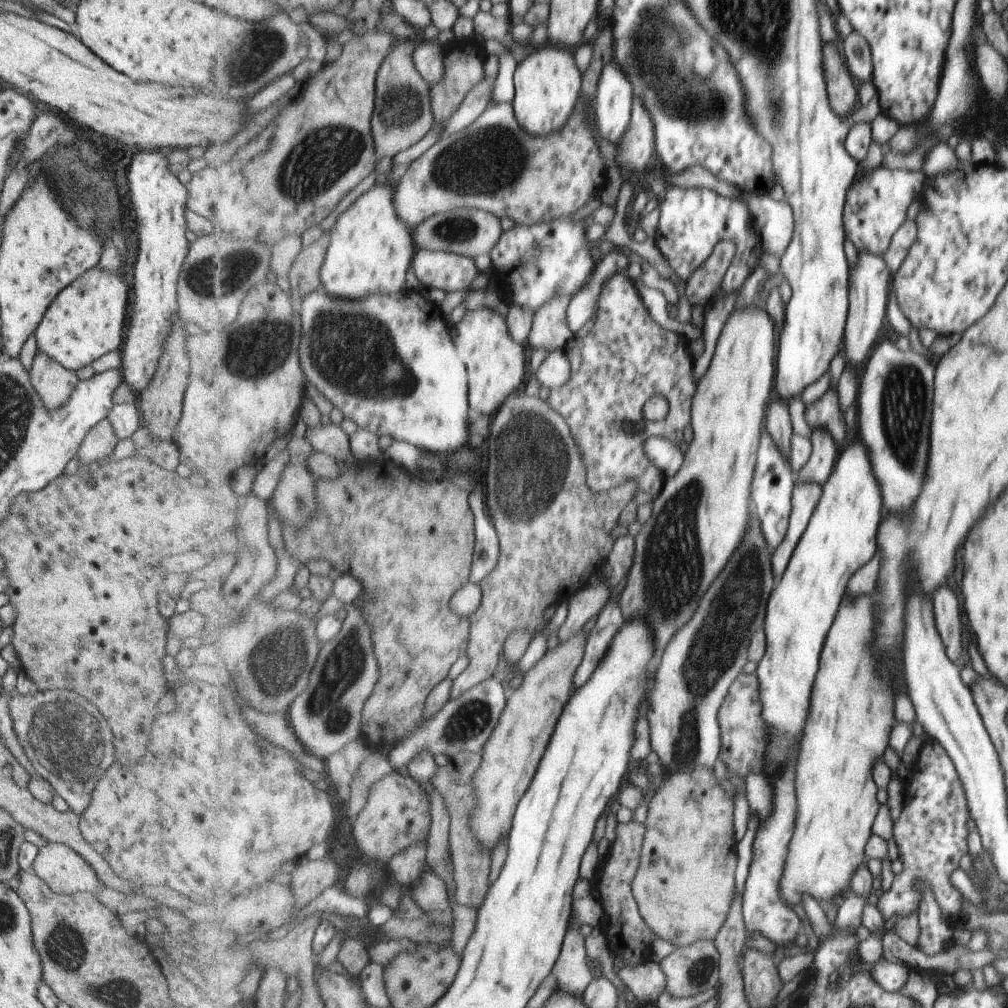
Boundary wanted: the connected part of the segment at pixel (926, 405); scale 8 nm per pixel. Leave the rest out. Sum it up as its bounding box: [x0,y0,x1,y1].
[856,336,933,510]

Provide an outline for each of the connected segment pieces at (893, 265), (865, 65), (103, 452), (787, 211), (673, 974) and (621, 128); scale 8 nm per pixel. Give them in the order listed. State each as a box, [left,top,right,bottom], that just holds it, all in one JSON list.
[[880,221,916,278],[845,30,874,84],[75,417,118,466],[741,192,794,257],[659,939,720,997],[595,59,634,144]]

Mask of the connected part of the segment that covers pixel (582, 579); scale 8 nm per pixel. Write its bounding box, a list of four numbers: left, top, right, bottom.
[449,392,638,701]

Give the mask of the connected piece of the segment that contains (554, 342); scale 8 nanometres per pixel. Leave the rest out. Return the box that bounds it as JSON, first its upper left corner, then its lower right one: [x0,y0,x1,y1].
[528,293,574,353]

